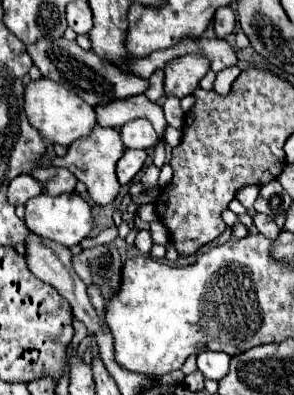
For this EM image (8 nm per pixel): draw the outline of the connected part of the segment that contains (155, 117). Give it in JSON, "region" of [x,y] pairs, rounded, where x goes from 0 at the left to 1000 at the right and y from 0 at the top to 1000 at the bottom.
{"region":[[[483,238],[429,253],[381,253],[367,263],[320,268],[320,284],[327,284],[327,309],[367,324],[408,324],[442,304],[490,299],[524,319],[544,357],[554,354],[558,324],[571,319],[551,273],[531,258],[510,258]]]}

